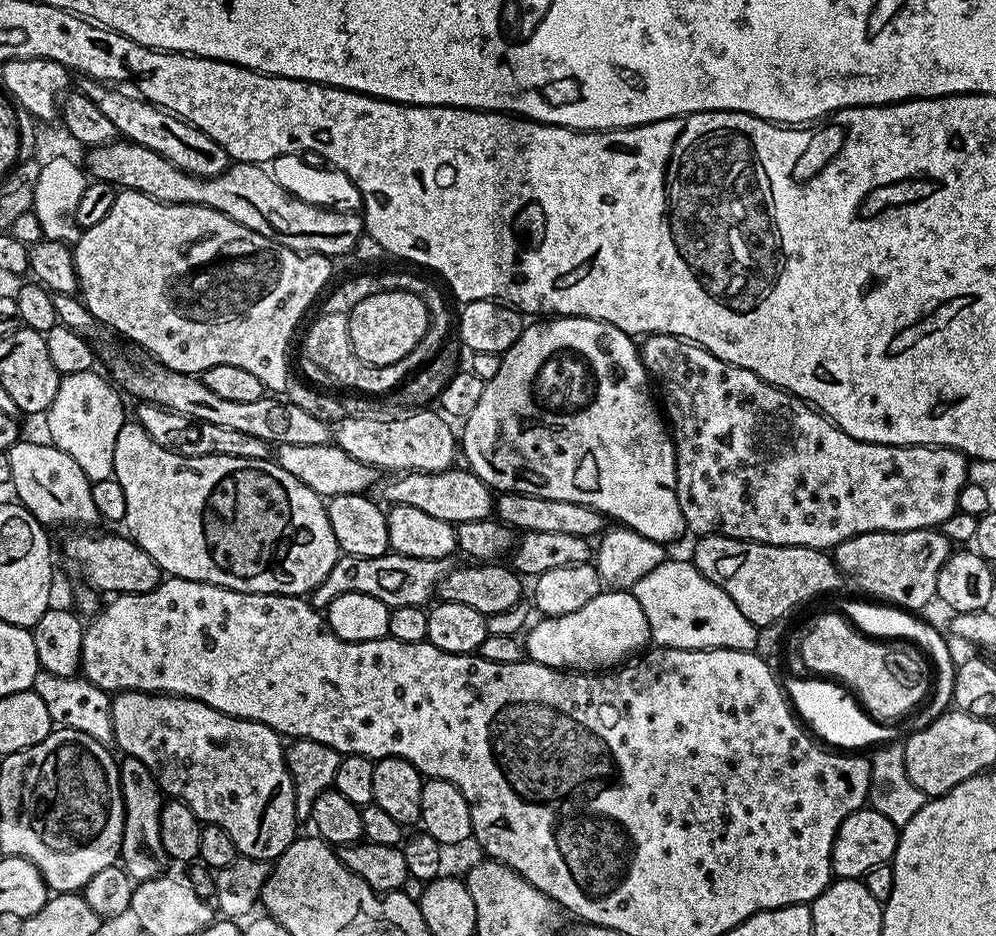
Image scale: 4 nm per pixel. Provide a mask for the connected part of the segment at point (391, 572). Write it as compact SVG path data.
M341 554L334 562L334 570L330 570L330 574L326 574L310 593L310 603L317 610L326 610L338 594L370 594L370 598L378 598L378 602L390 610L398 606L424 606L436 596L438 582L453 567L451 559L431 560L395 554L358 558Z

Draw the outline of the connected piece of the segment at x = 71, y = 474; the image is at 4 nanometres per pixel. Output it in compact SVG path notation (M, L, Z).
M21 438L9 446L10 488L16 491L15 499L24 505L38 522L51 524L72 524L68 526L92 526L98 517L94 510L94 498L90 495L92 481L82 474L78 462L50 442L39 444L36 440Z

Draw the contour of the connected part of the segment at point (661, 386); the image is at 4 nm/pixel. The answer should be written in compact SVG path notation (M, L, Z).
M646 336L642 340L642 355L644 358L644 369L649 374L651 383L658 393L659 399L664 399L663 407L666 409L666 420L670 425L670 431L676 446L676 493L678 494L678 506L682 510L685 529L696 531L697 537L701 536L735 536L741 540L753 540L759 544L781 544L782 546L798 546L799 548L819 548L821 550L835 549L837 544L846 542L851 536L866 534L867 532L906 532L908 530L922 530L923 528L939 529L946 518L950 518L956 511L956 495L964 489L966 477L964 477L965 457L958 454L953 448L933 448L931 446L877 446L870 442L861 440L852 440L850 434L841 432L836 425L831 423L827 416L823 414L814 414L813 409L805 405L804 401L797 400L791 392L782 392L772 384L765 384L762 378L749 374L744 368L733 368L730 362L717 360L714 354L703 351L698 344L685 342L678 339L677 336Z

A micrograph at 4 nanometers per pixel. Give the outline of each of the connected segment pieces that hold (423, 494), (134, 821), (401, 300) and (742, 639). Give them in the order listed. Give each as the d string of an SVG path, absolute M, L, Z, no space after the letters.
M453 466L441 472L405 472L389 480L392 480L389 484L379 485L381 501L388 500L389 505L415 506L434 518L442 518L442 522L457 525L471 520L487 520L494 512L493 489L464 466Z
M132 756L121 759L119 784L123 796L123 840L120 843L120 860L133 881L152 880L163 873L166 857L161 842L160 814L164 795L154 772L144 762Z
M386 290L382 294L370 294L370 298L362 298L362 302L358 302L358 306L354 306L354 310L350 310L346 315L350 346L356 357L370 366L390 366L390 362L398 362L406 358L406 354L410 354L414 346L418 346L429 324L423 299L418 294L410 294L406 290Z
M664 559L661 564L654 566L654 570L650 570L650 574L638 578L638 582L630 589L634 598L638 598L638 606L642 606L642 614L646 614L651 643L661 648L729 648L743 652L753 651L758 631L756 625L748 621L746 614L742 614L742 610L738 610L734 602L730 602L730 594L726 594L726 590L714 586L714 582L704 577L695 564L684 560Z

